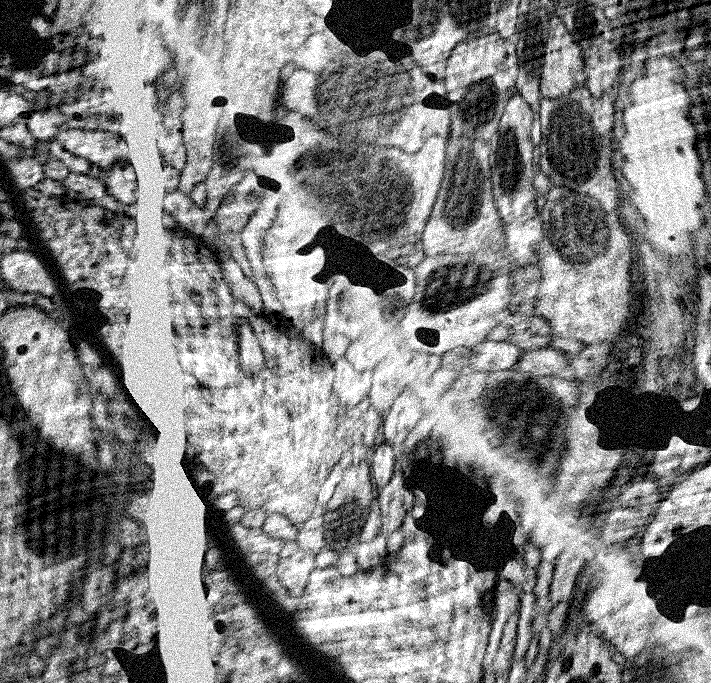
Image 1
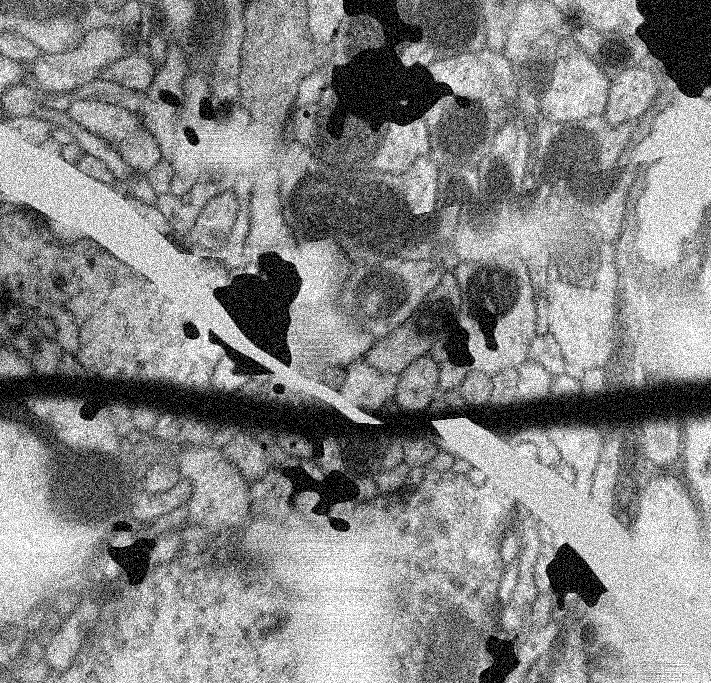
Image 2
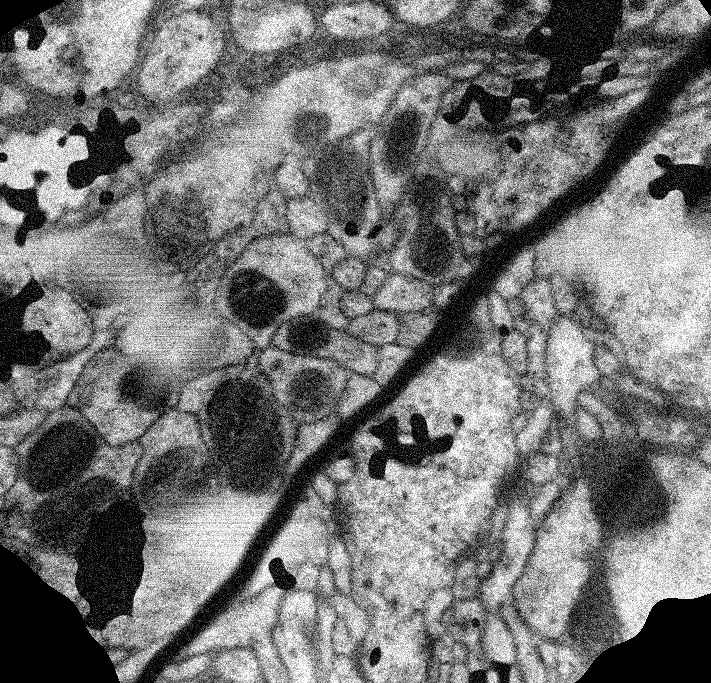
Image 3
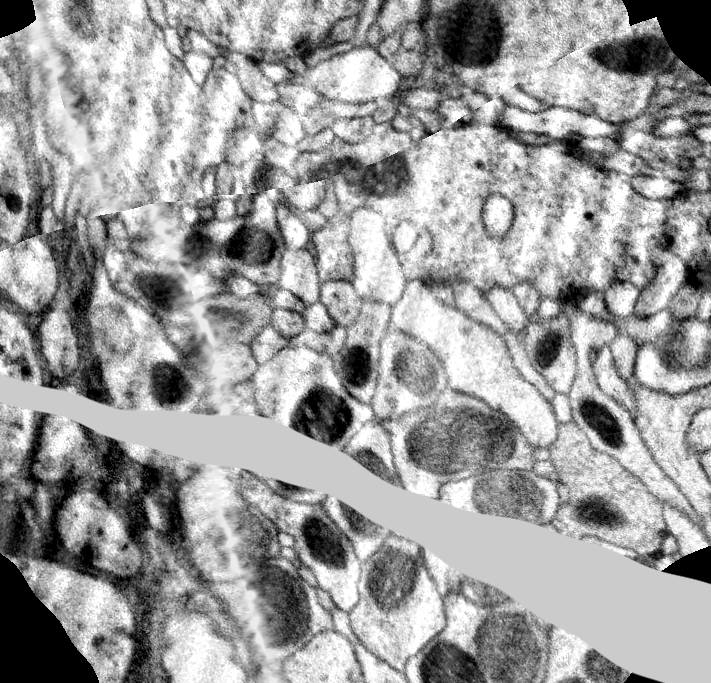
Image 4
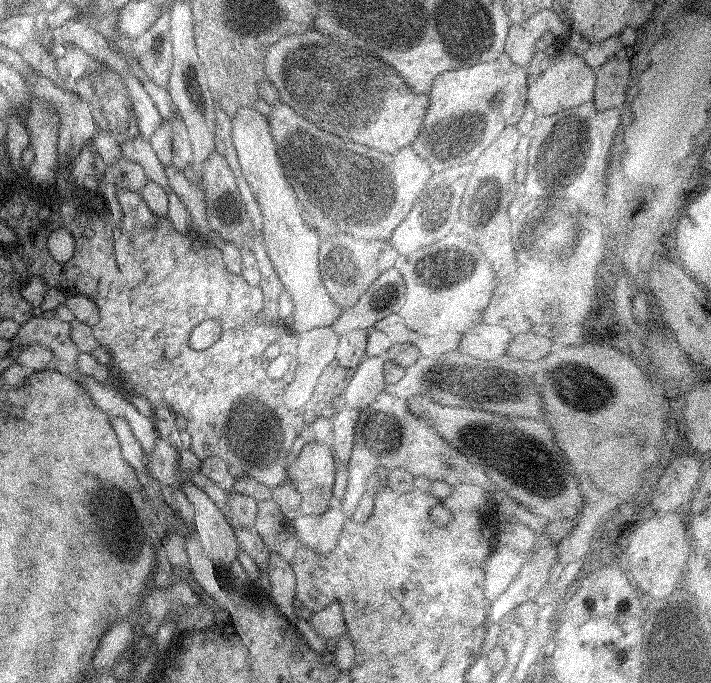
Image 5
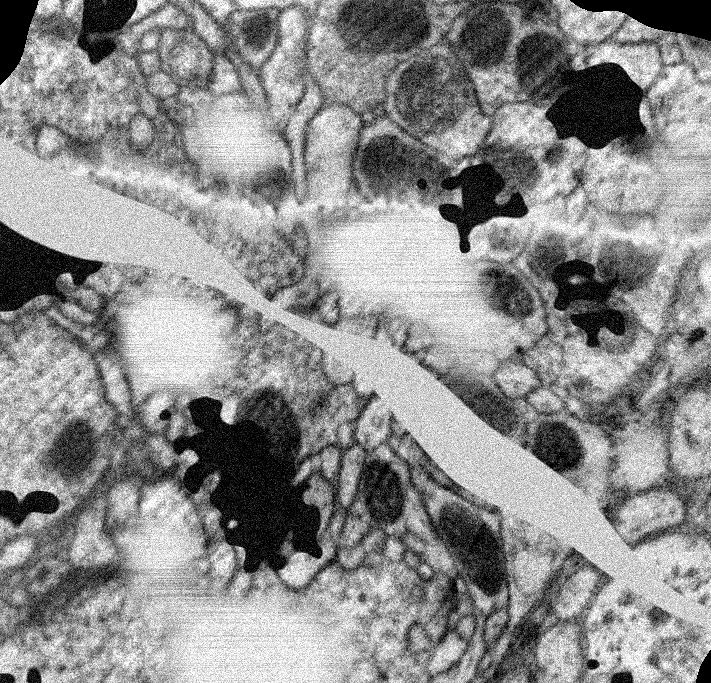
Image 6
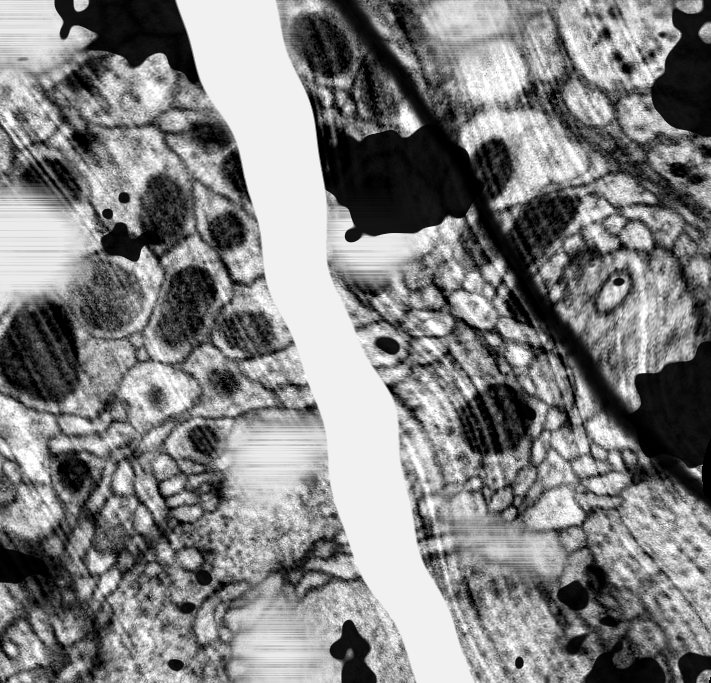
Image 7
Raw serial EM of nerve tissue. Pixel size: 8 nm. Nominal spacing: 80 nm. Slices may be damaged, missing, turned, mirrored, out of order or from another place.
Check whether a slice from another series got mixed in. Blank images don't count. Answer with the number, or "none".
none

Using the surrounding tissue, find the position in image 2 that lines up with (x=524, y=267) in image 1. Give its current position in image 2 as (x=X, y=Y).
(x=536, y=282)

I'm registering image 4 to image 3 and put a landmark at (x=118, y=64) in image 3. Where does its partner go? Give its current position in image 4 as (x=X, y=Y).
(x=104, y=597)

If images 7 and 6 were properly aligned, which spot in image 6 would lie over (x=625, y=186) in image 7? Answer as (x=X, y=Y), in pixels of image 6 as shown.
(x=499, y=637)

